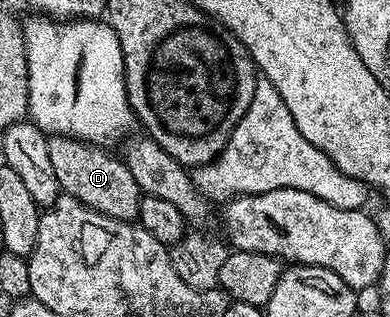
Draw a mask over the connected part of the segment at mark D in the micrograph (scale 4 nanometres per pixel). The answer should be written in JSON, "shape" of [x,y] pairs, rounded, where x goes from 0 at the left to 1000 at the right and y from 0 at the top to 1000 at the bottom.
{"shape":[[[133,429],[121,445],[126,461],[126,498],[136,521],[136,536],[146,546],[154,609],[197,625],[221,656],[236,656],[244,669],[269,675],[279,688],[303,694],[354,697],[367,606],[351,587],[351,562],[331,549],[331,524],[323,502],[292,492],[292,476],[251,454],[228,454],[221,442],[197,442],[174,429]]]}

